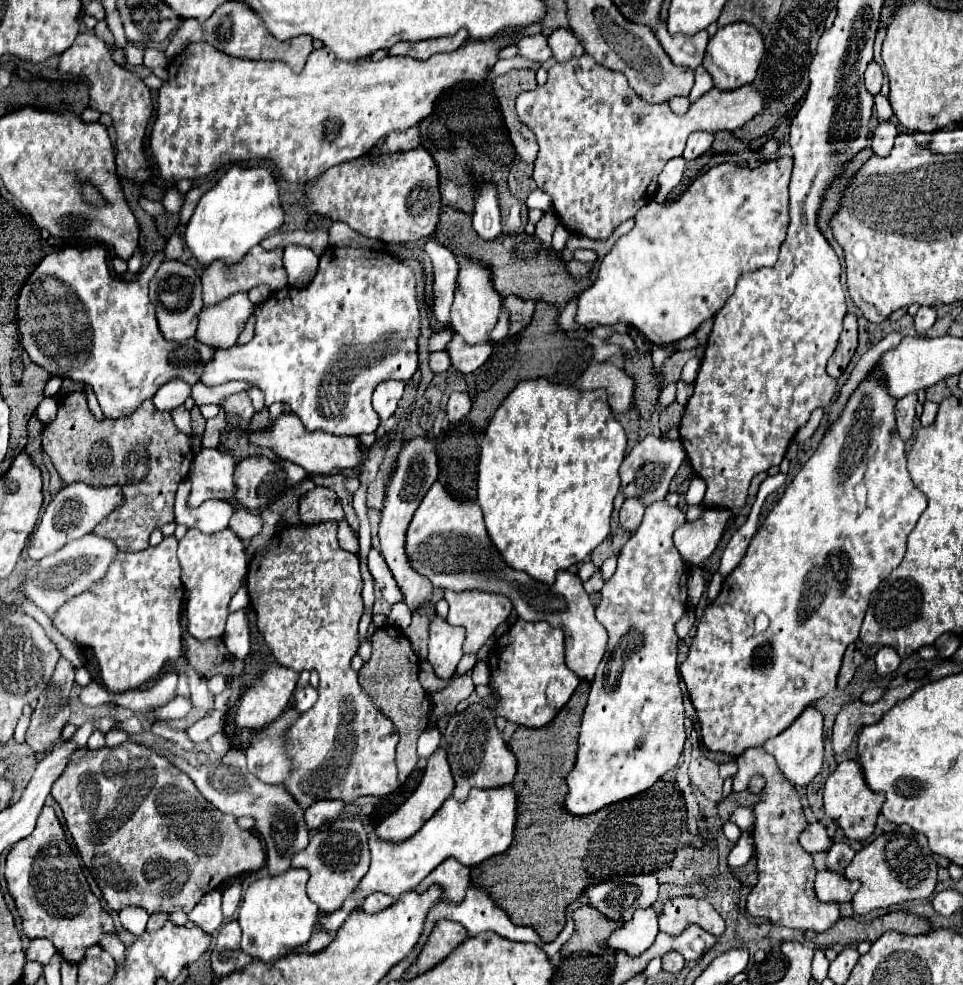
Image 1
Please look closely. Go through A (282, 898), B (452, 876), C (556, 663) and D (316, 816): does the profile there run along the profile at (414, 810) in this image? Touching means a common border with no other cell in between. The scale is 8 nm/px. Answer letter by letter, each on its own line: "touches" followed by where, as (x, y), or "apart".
A: apart
B: apart
C: apart
D: apart

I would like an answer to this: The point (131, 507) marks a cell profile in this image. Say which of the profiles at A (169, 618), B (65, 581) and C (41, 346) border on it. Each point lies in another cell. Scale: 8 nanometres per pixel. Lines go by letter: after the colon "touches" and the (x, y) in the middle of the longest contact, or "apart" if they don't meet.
A: touches (133, 552)
B: touches (107, 538)
C: touches (127, 415)

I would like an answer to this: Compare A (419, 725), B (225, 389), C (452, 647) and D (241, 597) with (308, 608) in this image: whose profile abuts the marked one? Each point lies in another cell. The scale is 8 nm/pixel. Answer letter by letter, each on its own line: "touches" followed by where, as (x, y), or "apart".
A: touches (396, 729)
B: apart
C: apart
D: touches (248, 594)

